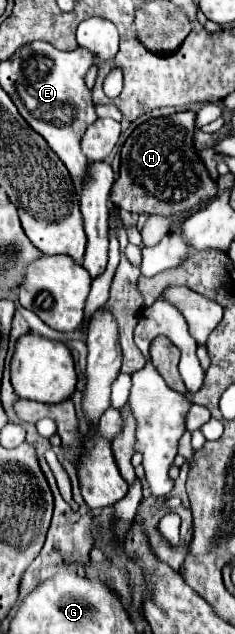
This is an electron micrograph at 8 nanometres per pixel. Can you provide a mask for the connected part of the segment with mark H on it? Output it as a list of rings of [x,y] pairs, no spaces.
[[[179,112],[165,118],[155,118],[143,122],[133,130],[127,142],[121,148],[121,172],[115,180],[115,196],[111,192],[111,202],[117,208],[125,208],[135,214],[173,214],[173,212],[189,212],[197,202],[203,202],[215,196],[215,182],[209,178],[203,162],[197,158],[193,148],[193,130],[195,130],[195,112]]]

